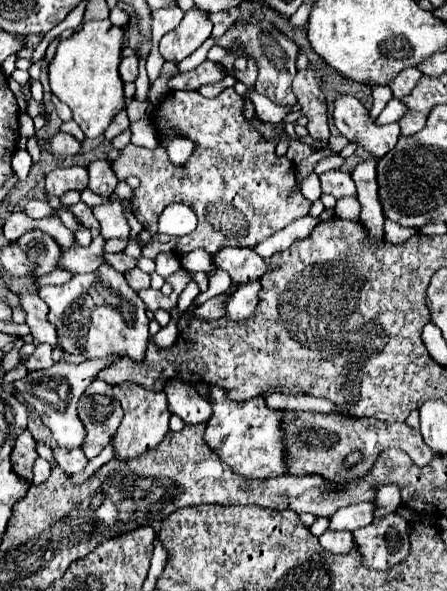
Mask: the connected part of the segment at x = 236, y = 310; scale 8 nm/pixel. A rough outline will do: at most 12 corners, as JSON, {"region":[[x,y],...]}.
{"region":[[260,280],[240,284],[226,306],[232,320],[250,318],[258,306]]}

